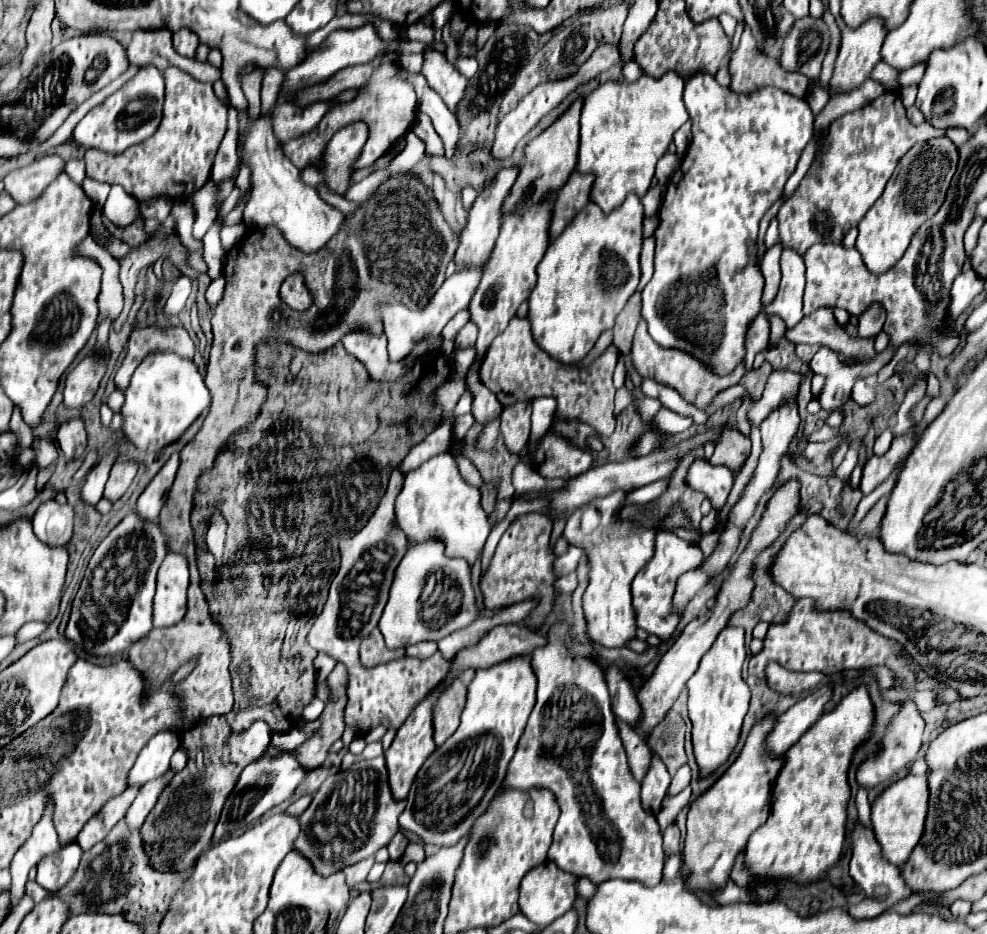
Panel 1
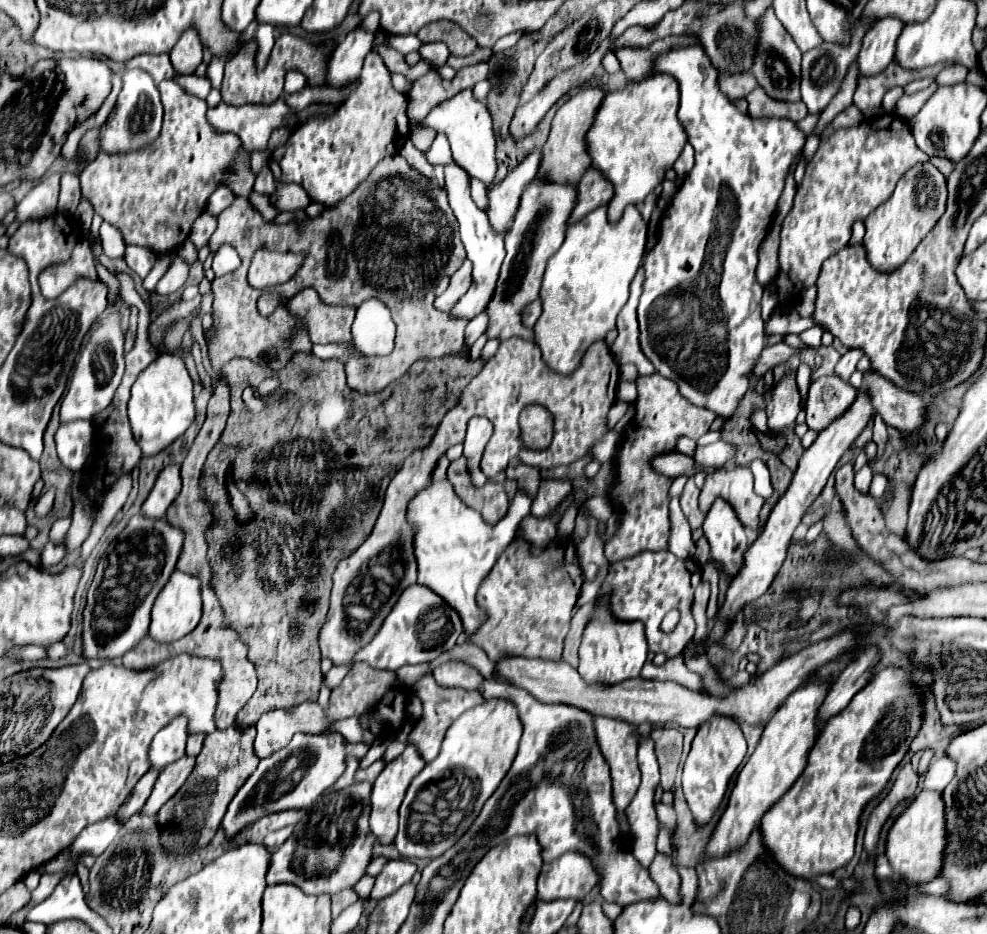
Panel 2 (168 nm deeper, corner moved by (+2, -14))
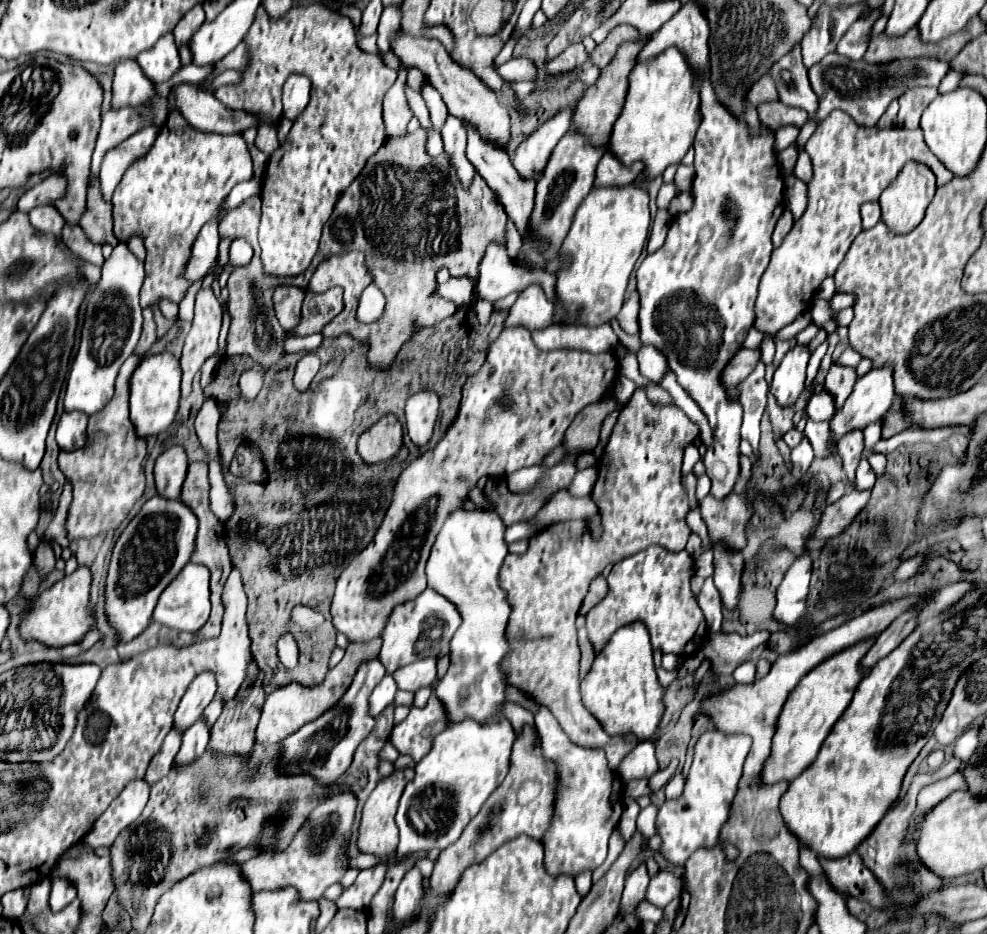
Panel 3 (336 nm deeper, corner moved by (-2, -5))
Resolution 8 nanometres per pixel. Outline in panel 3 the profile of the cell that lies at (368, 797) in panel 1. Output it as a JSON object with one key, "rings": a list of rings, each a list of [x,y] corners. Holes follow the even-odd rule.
{"rings":[[[350,792],[332,794],[322,804],[316,806],[308,822],[300,828],[294,842],[288,850],[280,850],[280,854],[272,854],[272,858],[250,858],[240,866],[242,878],[250,884],[252,894],[260,890],[282,890],[282,888],[296,888],[298,898],[304,902],[320,900],[322,892],[336,884],[344,872],[348,870],[348,858],[344,856],[346,838],[350,836],[350,828],[354,822],[356,798]]]}

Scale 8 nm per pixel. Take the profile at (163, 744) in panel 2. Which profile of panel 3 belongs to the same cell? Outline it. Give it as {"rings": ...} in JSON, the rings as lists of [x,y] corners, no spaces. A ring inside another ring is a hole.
{"rings":[[[206,670],[200,672],[188,686],[176,714],[174,714],[174,728],[178,730],[186,730],[188,726],[192,726],[192,722],[196,722],[196,718],[200,718],[200,714],[204,712],[204,708],[212,702],[214,694],[216,694],[216,676],[214,672]]]}

